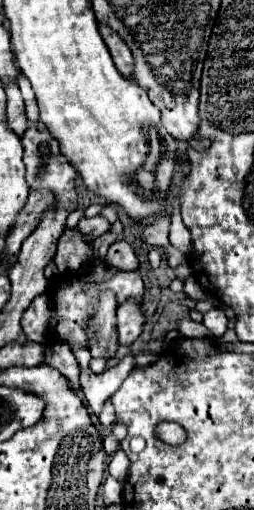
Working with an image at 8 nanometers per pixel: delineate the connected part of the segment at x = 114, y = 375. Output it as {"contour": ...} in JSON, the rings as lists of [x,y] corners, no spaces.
{"contour":[[[134,354],[126,356],[118,366],[104,370],[102,374],[94,374],[92,370],[82,370],[80,368],[80,382],[82,382],[82,390],[90,410],[95,416],[99,416],[104,402],[120,388],[120,384],[124,382],[124,378],[128,376],[128,372],[134,368]]]}

